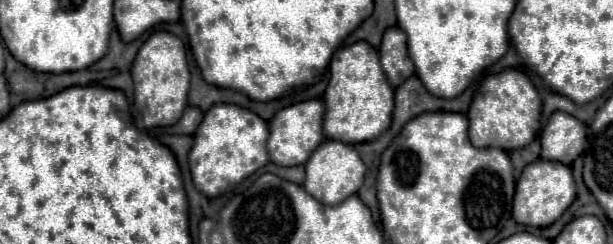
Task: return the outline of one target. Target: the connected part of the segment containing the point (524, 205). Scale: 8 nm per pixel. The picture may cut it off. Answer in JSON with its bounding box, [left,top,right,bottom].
[512,160,576,228]

